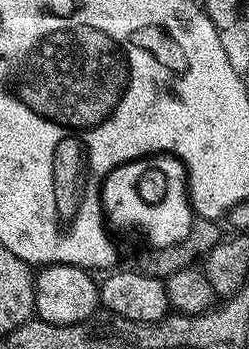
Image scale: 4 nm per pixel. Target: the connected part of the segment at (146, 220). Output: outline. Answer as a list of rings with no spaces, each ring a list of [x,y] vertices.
[[[158,154],[151,157],[154,166],[158,164],[158,172],[162,176],[170,176],[170,198],[155,206],[144,201],[139,184],[147,171],[149,159],[125,161],[113,168],[104,179],[100,188],[100,205],[105,221],[115,230],[141,228],[152,248],[168,247],[180,243],[191,230],[194,221],[194,210],[187,185],[187,172],[179,159],[171,154]]]

